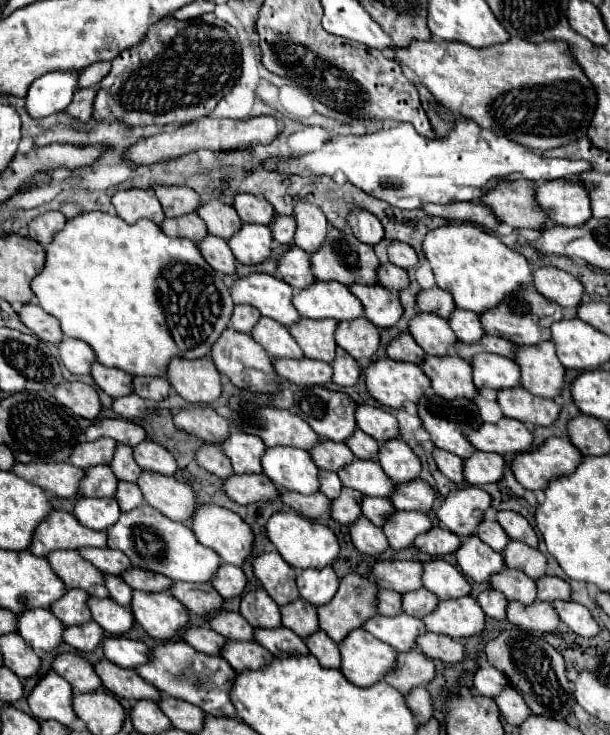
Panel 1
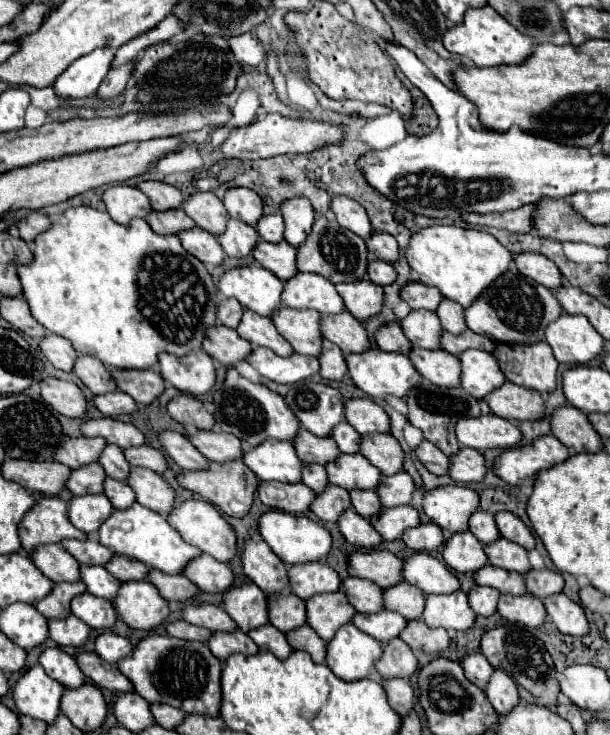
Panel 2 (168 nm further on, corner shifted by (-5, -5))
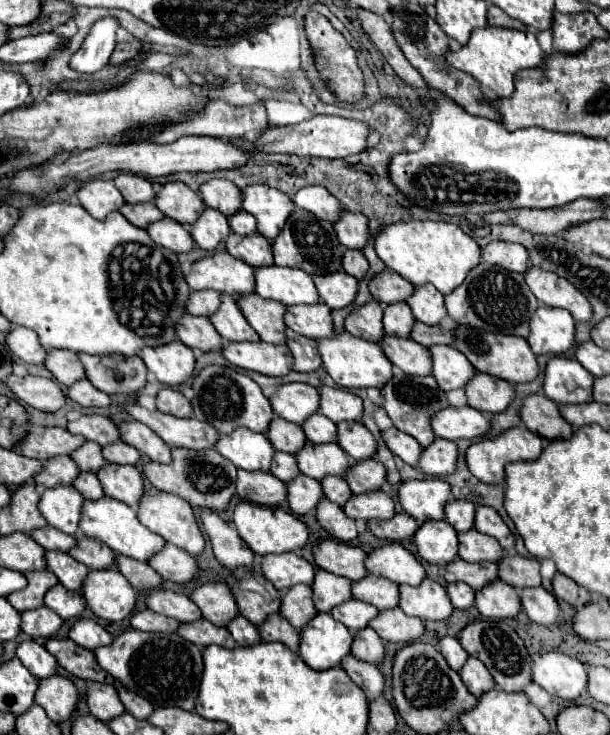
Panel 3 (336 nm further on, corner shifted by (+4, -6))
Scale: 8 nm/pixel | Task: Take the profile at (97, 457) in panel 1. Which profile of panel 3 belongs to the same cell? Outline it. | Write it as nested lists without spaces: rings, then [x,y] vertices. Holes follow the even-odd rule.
[[[49,427],[43,433],[29,433],[23,443],[21,451],[25,457],[47,461],[57,455],[71,455],[71,451],[79,449],[87,439],[71,435],[67,429],[59,427]]]

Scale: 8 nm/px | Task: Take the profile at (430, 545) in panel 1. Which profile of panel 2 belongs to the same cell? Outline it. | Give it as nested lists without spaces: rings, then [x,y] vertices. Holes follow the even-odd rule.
[[[426,522],[426,524],[418,524],[414,528],[404,530],[402,540],[408,548],[416,552],[432,552],[444,544],[444,534],[440,526],[436,526],[434,522]]]

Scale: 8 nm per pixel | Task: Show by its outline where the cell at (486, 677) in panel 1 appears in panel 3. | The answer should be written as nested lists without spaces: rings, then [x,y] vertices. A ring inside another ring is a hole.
[[[443,637],[437,645],[437,649],[443,653],[445,661],[449,663],[449,667],[453,671],[461,671],[463,663],[467,663],[467,651],[463,651],[461,643],[455,639],[455,637]]]

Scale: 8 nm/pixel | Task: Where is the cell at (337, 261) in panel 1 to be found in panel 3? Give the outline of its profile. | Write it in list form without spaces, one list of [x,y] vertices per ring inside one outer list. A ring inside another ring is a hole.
[[[301,207],[293,209],[293,213],[287,219],[287,225],[283,227],[281,235],[273,241],[275,265],[303,269],[309,275],[331,275],[335,271],[341,271],[343,269],[341,267],[343,251],[345,251],[345,247],[339,243],[335,229],[333,229],[333,223],[321,221],[313,213],[303,211]]]

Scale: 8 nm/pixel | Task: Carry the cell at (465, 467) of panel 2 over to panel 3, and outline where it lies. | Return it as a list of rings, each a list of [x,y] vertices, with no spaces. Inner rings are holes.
[[[435,439],[429,447],[423,449],[419,467],[431,477],[445,477],[457,469],[457,445],[447,439]]]

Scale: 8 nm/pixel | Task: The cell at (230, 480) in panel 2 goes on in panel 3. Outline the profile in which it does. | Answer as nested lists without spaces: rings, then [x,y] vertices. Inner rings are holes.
[[[173,449],[173,463],[169,465],[147,463],[143,467],[143,473],[153,483],[155,489],[179,495],[191,505],[207,507],[211,511],[227,511],[235,495],[237,467],[229,463],[229,459],[223,459],[223,455],[219,455],[215,449],[207,449],[207,451]]]

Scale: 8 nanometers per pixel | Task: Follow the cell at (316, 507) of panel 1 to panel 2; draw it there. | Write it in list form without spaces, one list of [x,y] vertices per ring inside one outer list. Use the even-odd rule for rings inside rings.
[[[260,482],[258,486],[258,498],[262,500],[262,504],[292,514],[306,514],[310,510],[314,496],[316,494],[302,482]]]

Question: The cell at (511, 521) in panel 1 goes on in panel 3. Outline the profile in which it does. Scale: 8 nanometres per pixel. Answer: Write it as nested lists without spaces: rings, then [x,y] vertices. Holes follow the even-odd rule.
[[[477,507],[475,513],[475,529],[479,533],[495,537],[503,549],[513,549],[515,547],[515,537],[501,519],[499,513],[495,513],[491,507]]]

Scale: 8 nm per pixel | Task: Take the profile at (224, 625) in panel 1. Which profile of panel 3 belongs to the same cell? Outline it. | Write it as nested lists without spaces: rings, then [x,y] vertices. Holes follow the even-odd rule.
[[[151,591],[147,597],[147,605],[151,611],[157,611],[165,617],[173,617],[181,623],[191,623],[197,621],[199,617],[203,619],[199,607],[195,607],[195,603],[191,603],[189,597],[173,593],[173,591]]]

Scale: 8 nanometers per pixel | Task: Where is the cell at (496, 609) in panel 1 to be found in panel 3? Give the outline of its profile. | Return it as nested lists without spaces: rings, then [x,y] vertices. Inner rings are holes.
[[[449,583],[447,595],[451,597],[455,609],[469,609],[475,605],[475,591],[467,583]]]

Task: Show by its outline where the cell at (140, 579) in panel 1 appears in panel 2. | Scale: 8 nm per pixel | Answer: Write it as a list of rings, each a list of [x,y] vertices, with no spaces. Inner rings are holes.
[[[114,554],[106,566],[104,566],[114,578],[118,578],[120,582],[128,582],[128,580],[146,580],[146,574],[148,574],[148,568],[140,562],[140,560],[134,560],[134,558],[128,558],[128,556],[120,556],[120,554]]]

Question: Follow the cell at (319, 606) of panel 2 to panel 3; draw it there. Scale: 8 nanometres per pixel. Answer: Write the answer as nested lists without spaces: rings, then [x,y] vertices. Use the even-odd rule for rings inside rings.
[[[295,585],[283,593],[281,599],[281,615],[295,627],[301,629],[315,617],[315,603],[313,591],[309,585]]]

